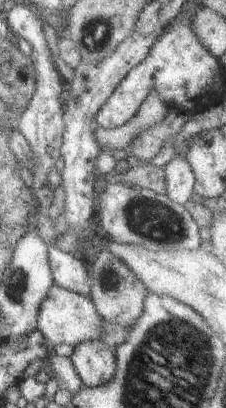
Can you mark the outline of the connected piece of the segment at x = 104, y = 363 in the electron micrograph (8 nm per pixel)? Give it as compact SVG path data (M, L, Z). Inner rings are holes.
M82 342L69 359L85 386L102 386L116 374L115 354L103 342Z

